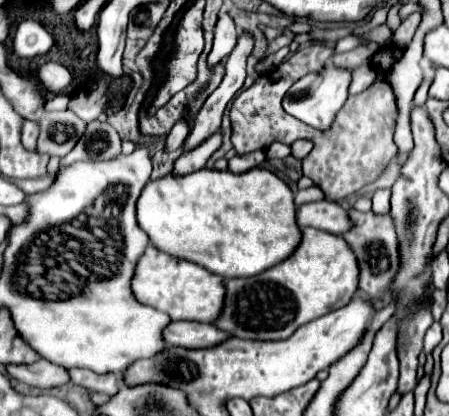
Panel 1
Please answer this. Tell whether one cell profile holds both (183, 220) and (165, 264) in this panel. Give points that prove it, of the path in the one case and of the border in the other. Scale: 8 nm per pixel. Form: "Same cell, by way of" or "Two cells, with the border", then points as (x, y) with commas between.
Two cells, with the border (150, 243), (154, 244), (154, 247), (157, 247), (160, 251), (164, 251), (164, 253), (199, 263), (208, 271), (220, 275)

